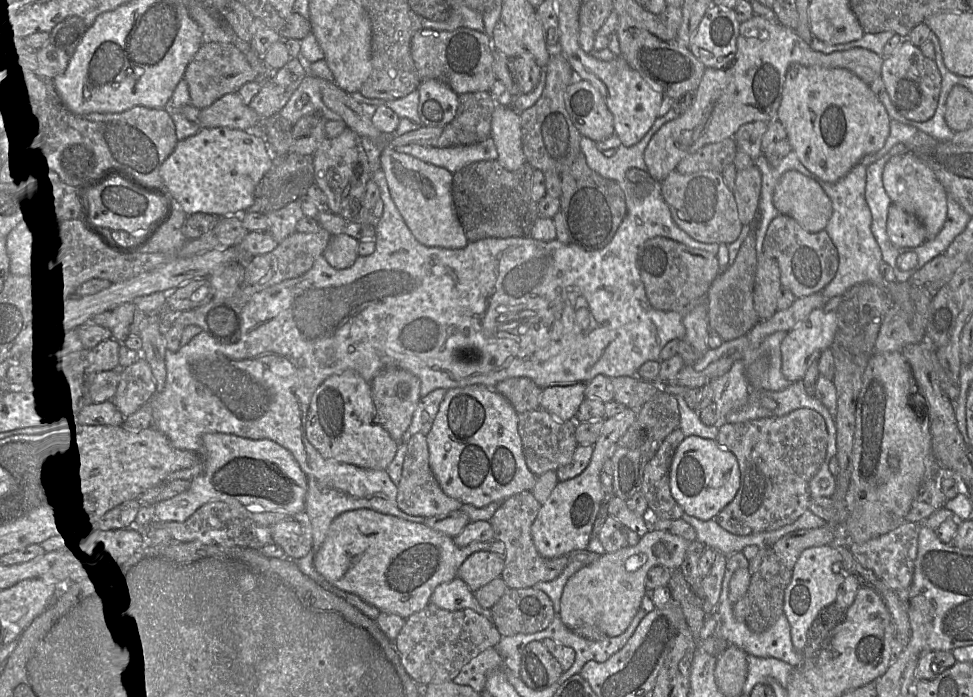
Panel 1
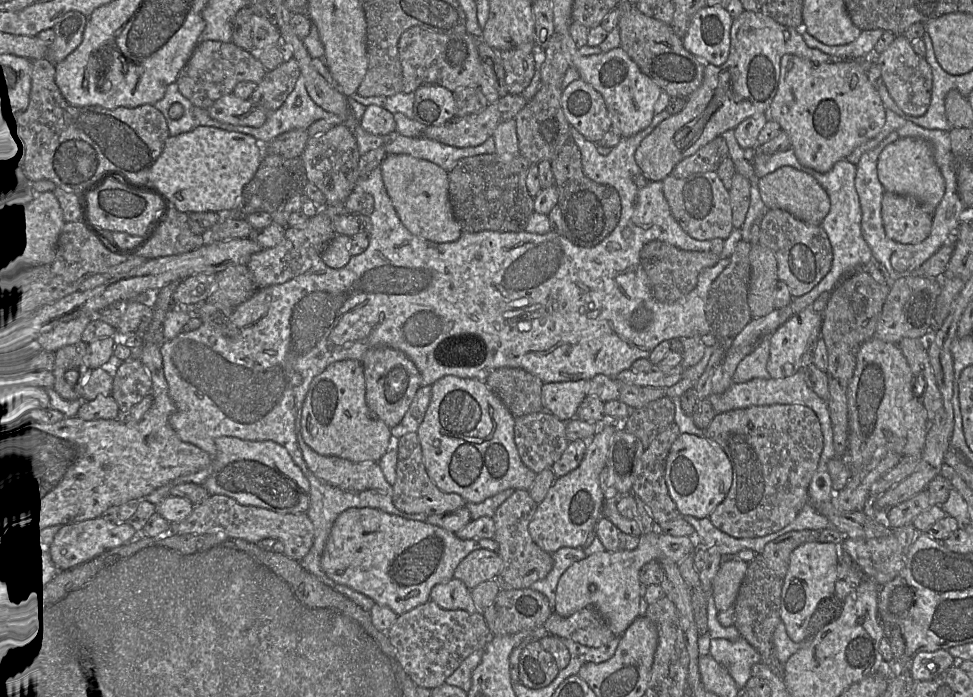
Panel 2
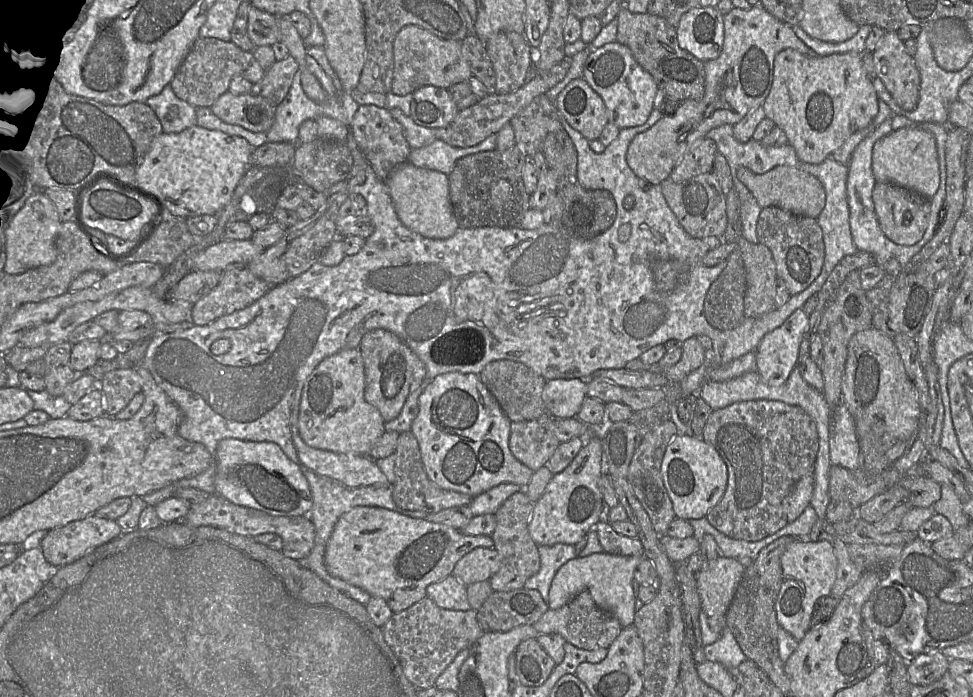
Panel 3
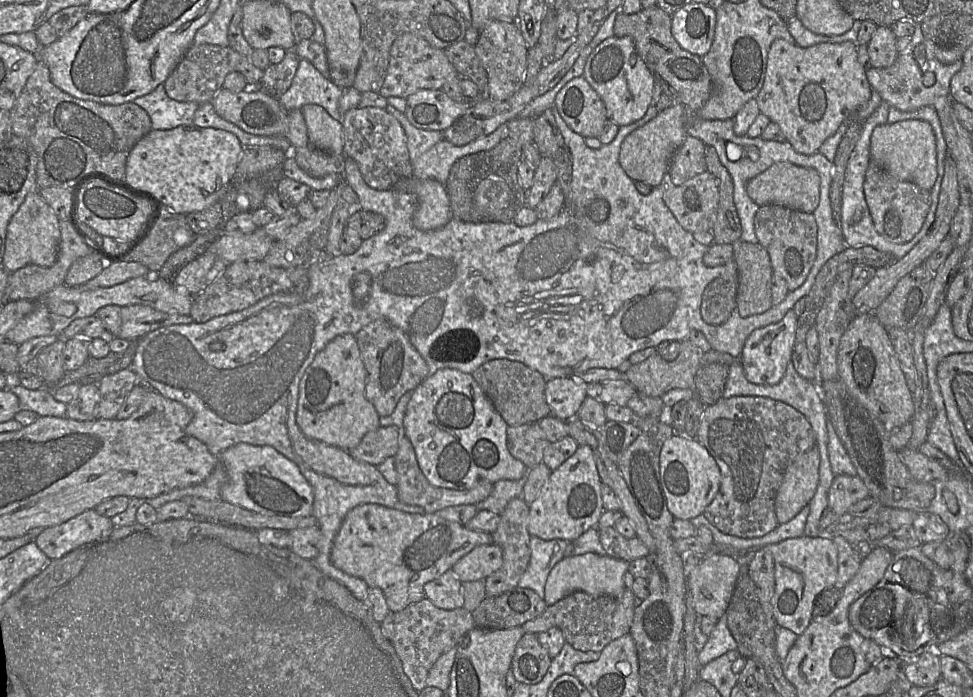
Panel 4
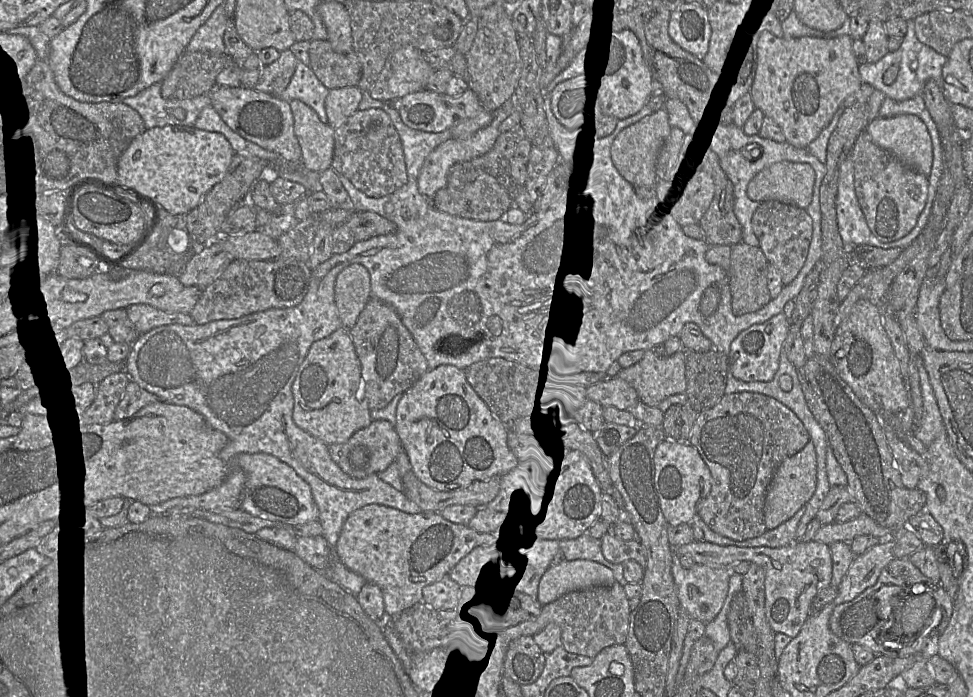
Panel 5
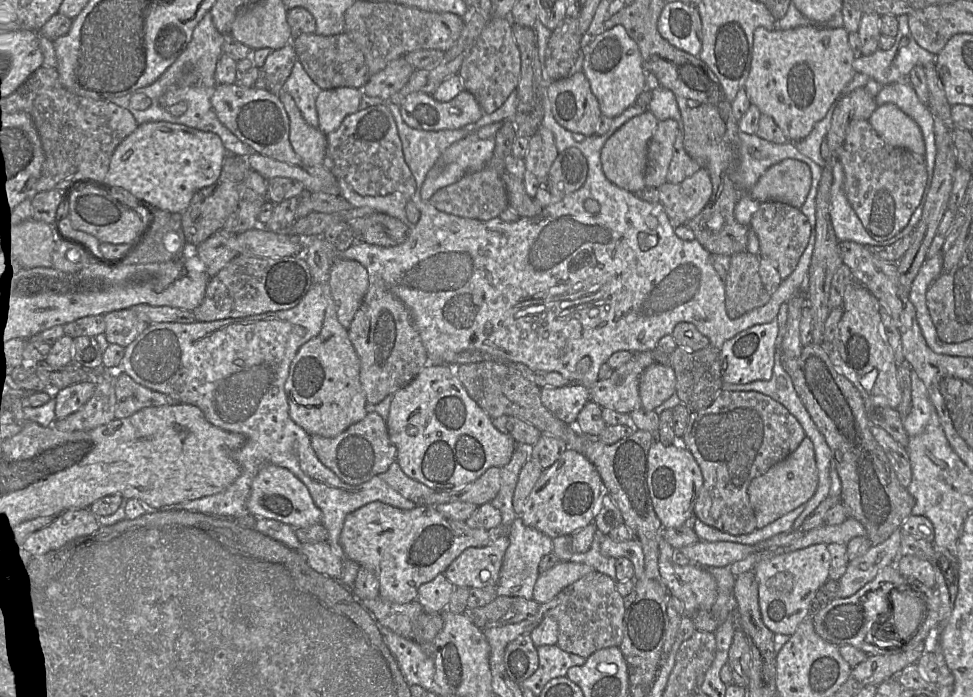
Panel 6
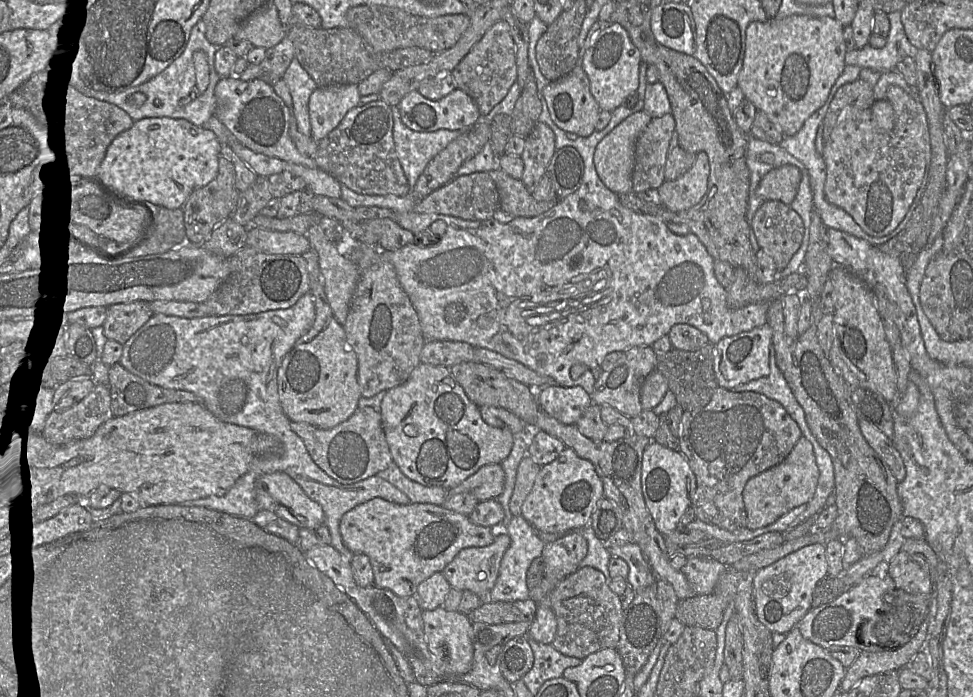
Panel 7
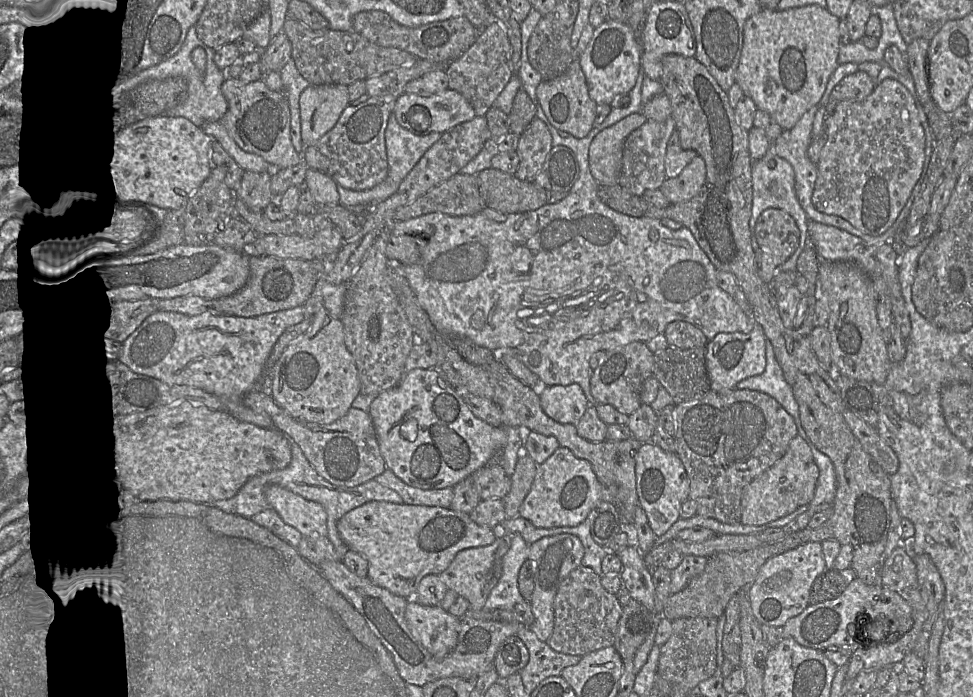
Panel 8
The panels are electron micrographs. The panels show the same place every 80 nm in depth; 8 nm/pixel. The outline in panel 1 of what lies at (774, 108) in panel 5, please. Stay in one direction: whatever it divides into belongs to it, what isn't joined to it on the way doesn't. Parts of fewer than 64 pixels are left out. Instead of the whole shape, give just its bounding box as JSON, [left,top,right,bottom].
[778,64,890,183]

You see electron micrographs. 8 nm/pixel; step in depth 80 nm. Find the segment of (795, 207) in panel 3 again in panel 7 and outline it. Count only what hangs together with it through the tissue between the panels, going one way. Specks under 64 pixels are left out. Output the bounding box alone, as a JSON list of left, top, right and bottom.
[757,165,801,206]

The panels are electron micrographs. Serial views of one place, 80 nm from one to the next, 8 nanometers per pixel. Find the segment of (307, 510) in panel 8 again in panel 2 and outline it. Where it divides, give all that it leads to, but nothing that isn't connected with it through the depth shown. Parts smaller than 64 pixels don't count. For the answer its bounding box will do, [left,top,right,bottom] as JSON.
[202,436,309,514]

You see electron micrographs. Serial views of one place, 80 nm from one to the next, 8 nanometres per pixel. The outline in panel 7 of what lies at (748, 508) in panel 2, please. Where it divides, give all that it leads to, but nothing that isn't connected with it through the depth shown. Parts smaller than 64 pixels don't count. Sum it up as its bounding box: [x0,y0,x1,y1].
[678,387,801,531]

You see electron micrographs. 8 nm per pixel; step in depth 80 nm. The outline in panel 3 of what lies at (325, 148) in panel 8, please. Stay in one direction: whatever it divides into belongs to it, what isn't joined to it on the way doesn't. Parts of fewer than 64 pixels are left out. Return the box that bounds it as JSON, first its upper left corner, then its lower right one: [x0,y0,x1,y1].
[349,105,411,181]

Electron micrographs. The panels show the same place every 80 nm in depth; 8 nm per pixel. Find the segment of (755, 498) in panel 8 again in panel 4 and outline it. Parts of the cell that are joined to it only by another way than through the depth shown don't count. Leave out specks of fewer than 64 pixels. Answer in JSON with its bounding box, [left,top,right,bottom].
[775,446,820,525]

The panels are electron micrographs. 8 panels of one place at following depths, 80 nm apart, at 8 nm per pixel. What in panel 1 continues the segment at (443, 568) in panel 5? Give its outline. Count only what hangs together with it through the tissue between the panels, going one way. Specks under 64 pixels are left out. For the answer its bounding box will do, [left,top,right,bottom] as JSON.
[313,508,506,619]

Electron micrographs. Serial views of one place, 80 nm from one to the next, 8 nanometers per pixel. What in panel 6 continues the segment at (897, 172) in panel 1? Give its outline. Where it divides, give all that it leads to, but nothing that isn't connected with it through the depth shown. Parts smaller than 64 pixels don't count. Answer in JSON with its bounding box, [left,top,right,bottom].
[869,106,925,157]

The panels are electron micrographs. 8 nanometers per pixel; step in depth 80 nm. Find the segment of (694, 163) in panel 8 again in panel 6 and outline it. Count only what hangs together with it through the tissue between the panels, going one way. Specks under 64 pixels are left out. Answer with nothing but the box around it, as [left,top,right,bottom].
[657,167,713,227]

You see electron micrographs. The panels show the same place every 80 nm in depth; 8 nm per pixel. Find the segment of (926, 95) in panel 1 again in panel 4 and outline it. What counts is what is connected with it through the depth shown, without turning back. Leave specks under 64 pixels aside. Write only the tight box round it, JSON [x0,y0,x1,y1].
[867,27,897,68]

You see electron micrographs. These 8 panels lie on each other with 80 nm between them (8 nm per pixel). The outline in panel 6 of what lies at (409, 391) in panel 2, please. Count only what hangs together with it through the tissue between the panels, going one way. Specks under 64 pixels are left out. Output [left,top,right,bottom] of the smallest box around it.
[348,283,429,405]

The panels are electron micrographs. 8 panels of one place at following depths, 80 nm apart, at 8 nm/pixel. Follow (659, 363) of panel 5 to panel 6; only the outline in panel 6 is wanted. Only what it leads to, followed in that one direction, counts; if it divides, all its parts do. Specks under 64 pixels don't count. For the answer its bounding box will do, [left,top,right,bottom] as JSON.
[639,362,676,410]

